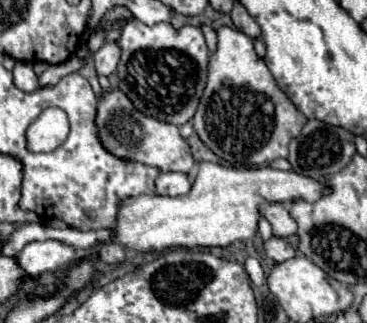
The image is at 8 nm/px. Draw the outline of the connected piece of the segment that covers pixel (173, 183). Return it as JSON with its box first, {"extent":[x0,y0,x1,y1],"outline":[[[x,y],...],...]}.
{"extent":[155,173,191,197],"outline":[[[161,173],[155,183],[155,193],[167,197],[185,195],[189,189],[191,189],[191,181],[185,173]]]}

